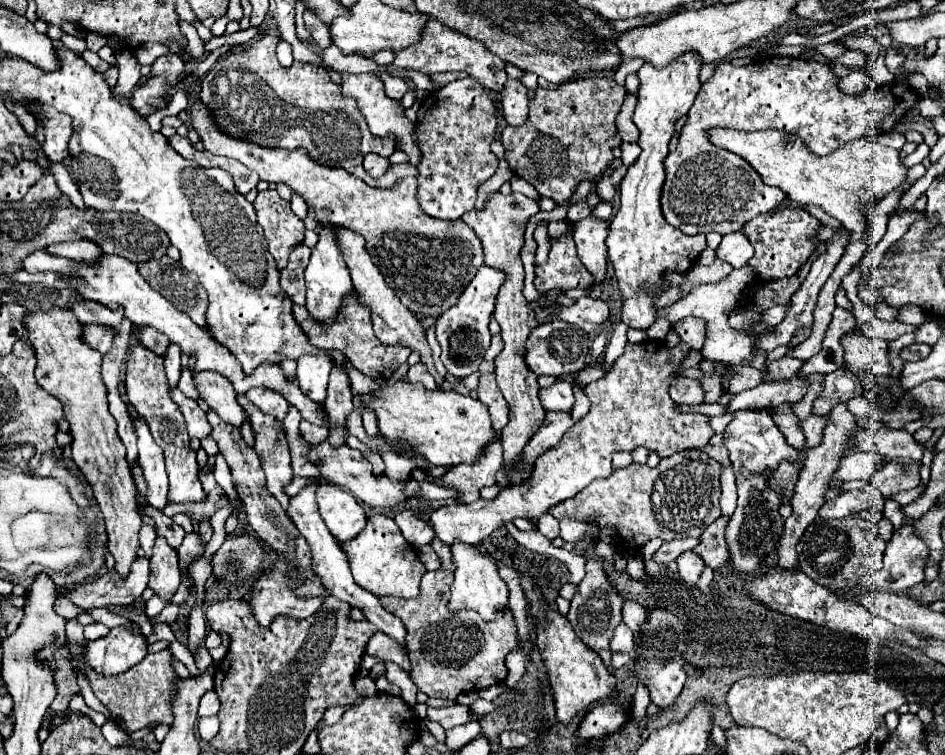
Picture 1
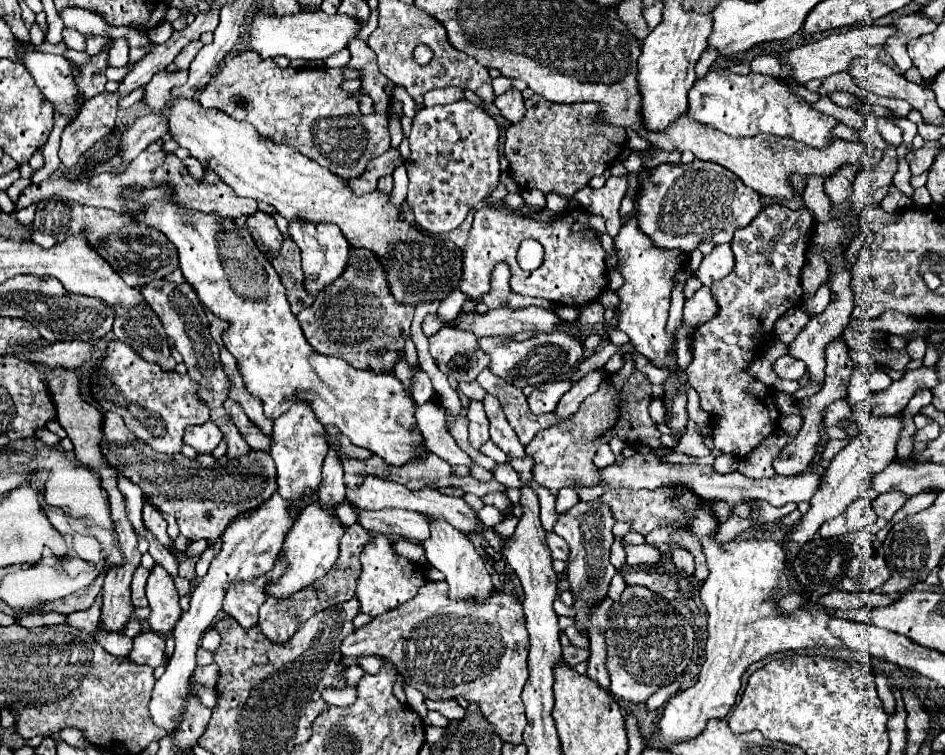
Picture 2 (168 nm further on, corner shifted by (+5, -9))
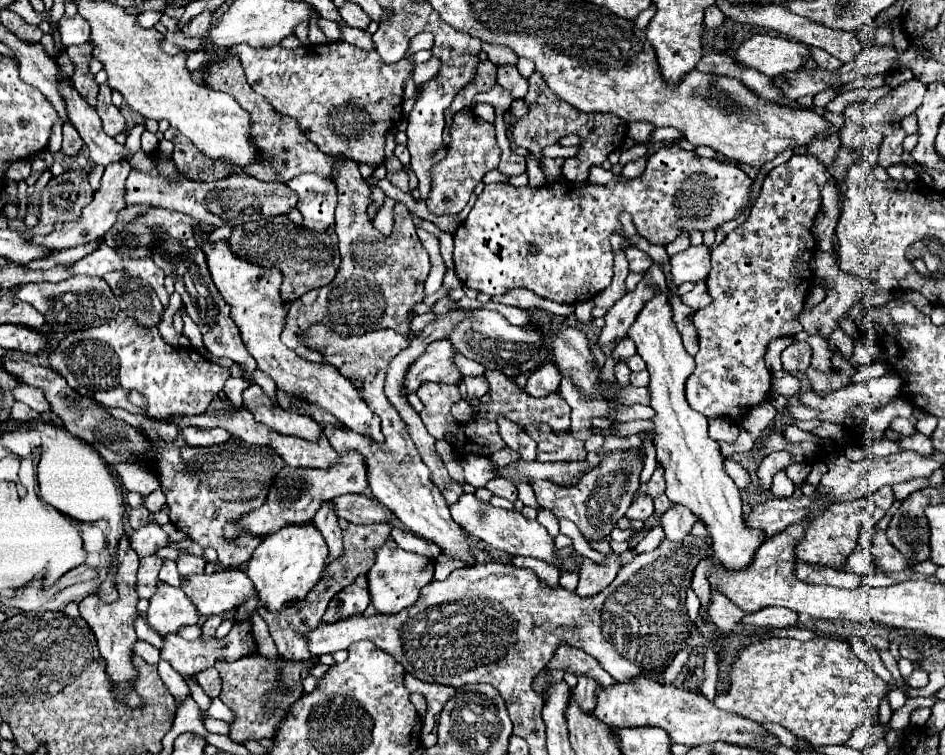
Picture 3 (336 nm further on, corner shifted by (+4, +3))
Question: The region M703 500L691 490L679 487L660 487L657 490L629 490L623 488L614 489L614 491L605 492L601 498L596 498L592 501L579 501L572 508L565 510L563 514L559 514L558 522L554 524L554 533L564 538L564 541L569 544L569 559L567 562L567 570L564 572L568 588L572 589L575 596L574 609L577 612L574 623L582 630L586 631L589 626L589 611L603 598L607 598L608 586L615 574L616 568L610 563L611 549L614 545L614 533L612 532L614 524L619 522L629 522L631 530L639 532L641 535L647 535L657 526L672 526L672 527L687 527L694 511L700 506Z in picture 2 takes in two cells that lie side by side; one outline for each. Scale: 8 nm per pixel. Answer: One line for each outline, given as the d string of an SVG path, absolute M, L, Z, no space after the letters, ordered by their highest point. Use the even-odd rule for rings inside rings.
M660 487L653 491L617 488L605 492L601 497L601 502L605 502L605 505L612 510L616 521L629 522L631 530L641 535L650 534L657 526L687 527L702 500L703 498L691 490L679 487Z
M601 498L592 501L579 501L572 508L559 514L558 522L554 524L554 533L564 538L569 544L569 559L567 570L564 572L568 588L572 589L575 596L574 609L577 612L574 623L582 630L586 631L589 626L589 611L603 598L607 598L608 586L615 574L616 568L610 563L611 549L614 545L614 524L617 522L613 518L612 510L609 509Z

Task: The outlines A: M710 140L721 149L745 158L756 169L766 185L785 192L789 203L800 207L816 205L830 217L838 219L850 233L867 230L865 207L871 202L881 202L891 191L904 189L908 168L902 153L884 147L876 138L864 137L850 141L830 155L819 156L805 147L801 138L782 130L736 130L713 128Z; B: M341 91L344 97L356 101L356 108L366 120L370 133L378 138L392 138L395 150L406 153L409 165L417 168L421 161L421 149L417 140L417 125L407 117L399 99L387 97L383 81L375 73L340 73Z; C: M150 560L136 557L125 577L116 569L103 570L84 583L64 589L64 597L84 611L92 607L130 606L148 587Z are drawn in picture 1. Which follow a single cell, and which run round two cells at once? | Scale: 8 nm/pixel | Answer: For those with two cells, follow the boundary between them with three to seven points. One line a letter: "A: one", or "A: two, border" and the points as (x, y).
A: one
B: one
C: one

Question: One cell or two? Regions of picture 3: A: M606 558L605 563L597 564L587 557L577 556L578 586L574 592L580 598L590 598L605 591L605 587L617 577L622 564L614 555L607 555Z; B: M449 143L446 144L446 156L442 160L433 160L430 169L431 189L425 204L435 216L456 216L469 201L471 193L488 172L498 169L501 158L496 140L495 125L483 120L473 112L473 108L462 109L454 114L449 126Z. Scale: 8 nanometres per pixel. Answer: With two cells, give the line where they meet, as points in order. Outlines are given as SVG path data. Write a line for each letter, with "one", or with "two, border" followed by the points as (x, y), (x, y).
A: one
B: one

